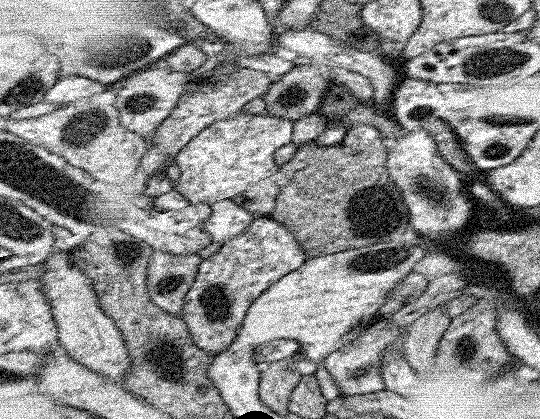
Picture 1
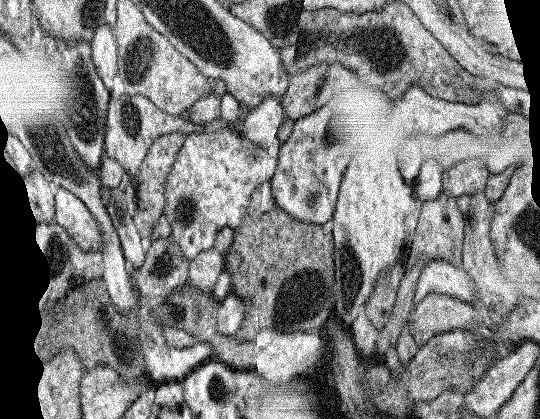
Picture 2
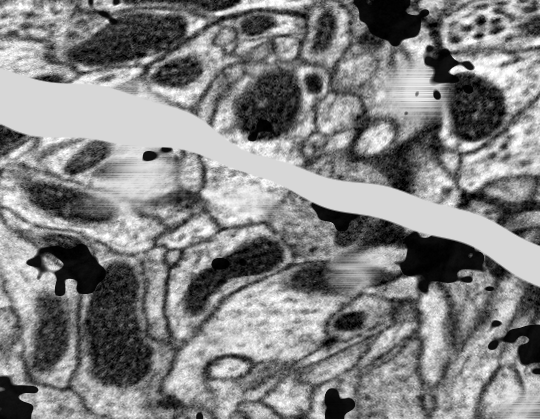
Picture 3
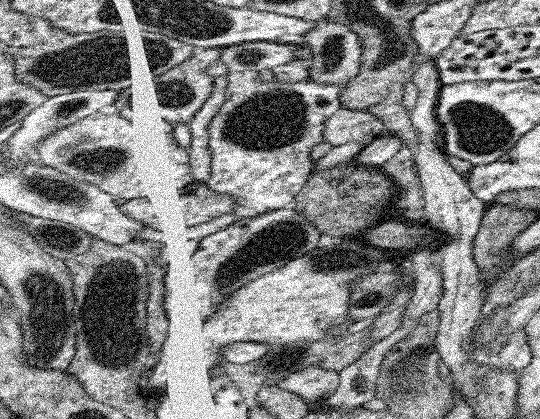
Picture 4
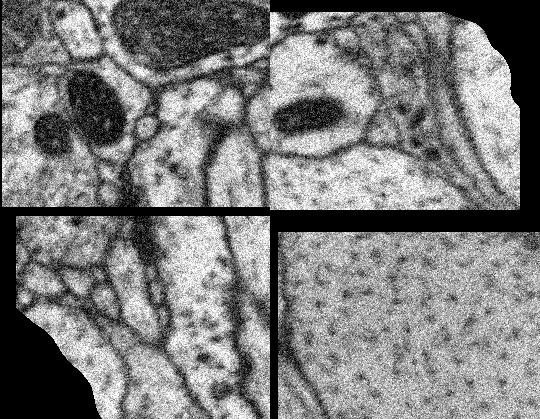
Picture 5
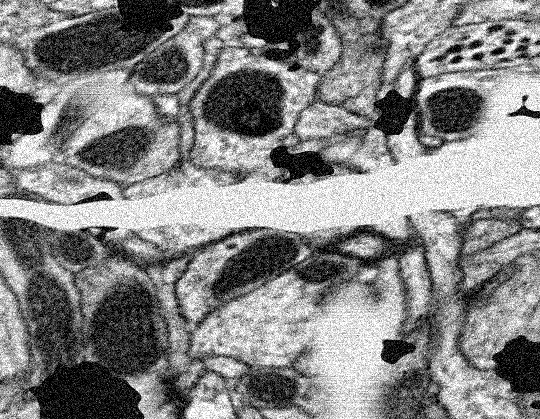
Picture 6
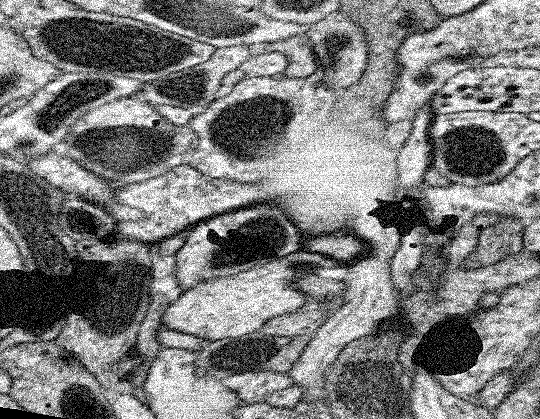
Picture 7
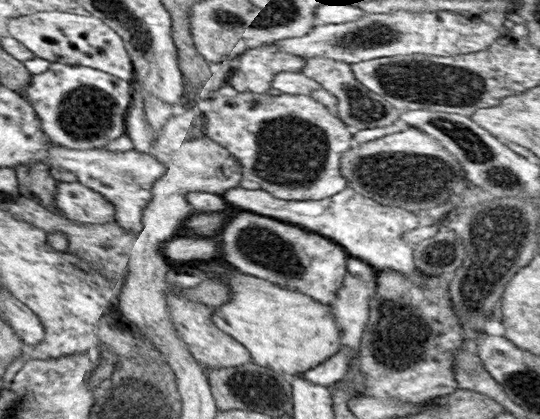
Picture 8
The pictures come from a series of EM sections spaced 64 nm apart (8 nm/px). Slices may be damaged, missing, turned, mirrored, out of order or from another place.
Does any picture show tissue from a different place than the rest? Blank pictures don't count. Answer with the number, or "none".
5

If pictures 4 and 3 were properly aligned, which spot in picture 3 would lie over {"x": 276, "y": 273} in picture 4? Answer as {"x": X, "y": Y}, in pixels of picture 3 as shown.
{"x": 253, "y": 285}

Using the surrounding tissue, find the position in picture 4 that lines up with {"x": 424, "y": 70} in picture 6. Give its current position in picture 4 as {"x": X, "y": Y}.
{"x": 445, "y": 78}

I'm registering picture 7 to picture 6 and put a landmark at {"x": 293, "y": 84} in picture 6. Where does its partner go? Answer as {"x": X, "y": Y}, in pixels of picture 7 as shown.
{"x": 307, "y": 108}

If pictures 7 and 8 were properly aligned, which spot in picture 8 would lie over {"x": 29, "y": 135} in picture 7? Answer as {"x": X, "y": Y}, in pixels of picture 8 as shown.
{"x": 498, "y": 167}

